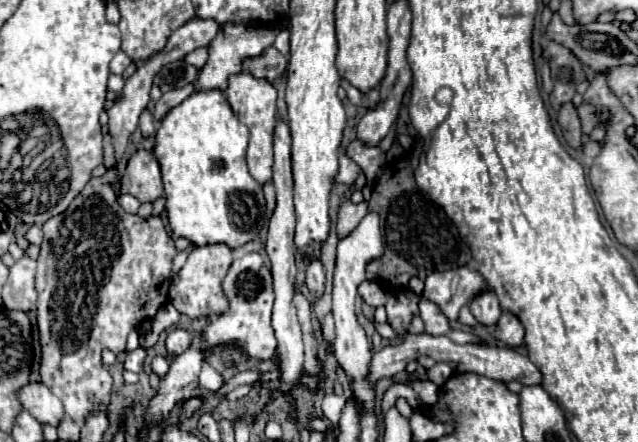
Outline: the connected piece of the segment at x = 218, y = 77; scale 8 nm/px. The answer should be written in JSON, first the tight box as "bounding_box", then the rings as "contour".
{"bounding_box":[195,24,279,90],"contour":[[[247,24],[247,26],[221,26],[215,42],[209,46],[209,60],[201,68],[199,78],[195,82],[195,90],[225,90],[227,88],[227,76],[235,74],[241,70],[241,60],[247,56],[259,56],[267,46],[273,44],[279,28],[267,28],[267,26],[257,26],[257,24]]]}

